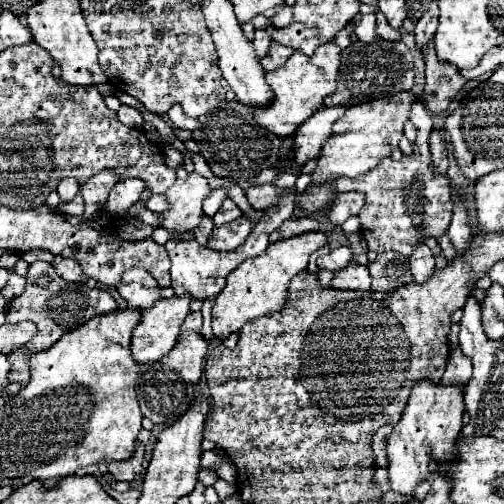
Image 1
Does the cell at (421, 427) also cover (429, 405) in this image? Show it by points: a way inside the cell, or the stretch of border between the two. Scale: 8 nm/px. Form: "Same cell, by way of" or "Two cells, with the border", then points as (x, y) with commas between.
Same cell, by way of (422, 414)

